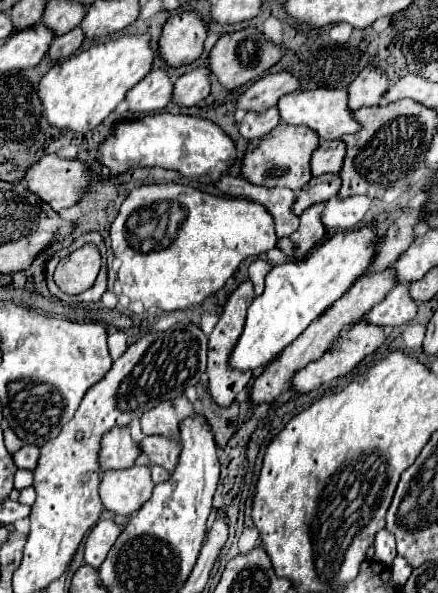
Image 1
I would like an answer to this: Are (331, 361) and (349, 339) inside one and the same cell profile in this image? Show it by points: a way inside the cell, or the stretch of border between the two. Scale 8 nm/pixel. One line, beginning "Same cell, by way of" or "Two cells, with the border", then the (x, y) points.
Same cell, by way of (346, 355)

